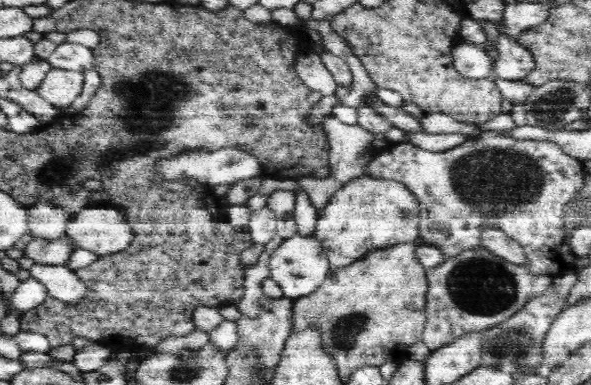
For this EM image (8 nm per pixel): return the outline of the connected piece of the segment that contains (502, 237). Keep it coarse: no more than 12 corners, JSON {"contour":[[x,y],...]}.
{"contour":[[482,228],[480,244],[516,265],[527,262],[525,249],[503,230]]}

